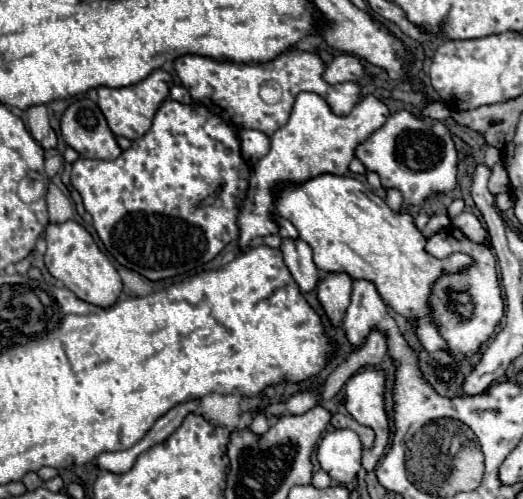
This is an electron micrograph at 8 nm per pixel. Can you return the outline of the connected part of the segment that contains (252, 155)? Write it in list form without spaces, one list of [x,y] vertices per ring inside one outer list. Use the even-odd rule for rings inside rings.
[[[238,129],[240,141],[242,141],[242,157],[254,165],[260,157],[264,157],[270,149],[270,139],[266,133],[262,131],[246,131],[246,129]]]

